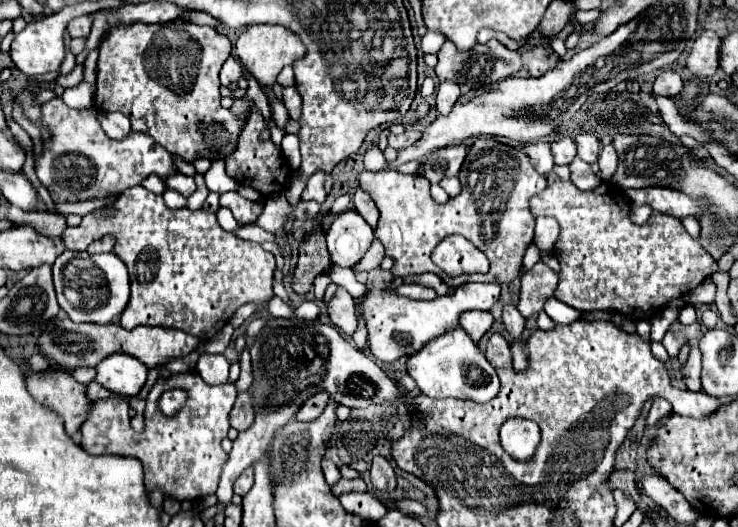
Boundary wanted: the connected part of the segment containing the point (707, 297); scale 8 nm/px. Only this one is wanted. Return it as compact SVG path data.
M713 279L703 281L703 285L693 289L691 295L687 293L683 299L689 305L711 305L711 303L715 303L715 283L713 283Z

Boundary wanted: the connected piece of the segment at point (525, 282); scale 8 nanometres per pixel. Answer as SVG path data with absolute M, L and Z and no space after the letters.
M535 263L525 275L521 277L521 291L519 291L519 313L529 319L543 311L543 305L549 297L555 293L555 285L559 283L559 277L553 269L549 269L545 263Z

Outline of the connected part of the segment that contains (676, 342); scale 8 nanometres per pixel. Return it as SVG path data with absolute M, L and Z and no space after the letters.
M675 321L675 323L669 327L669 331L665 333L665 337L663 337L661 343L665 345L669 357L677 357L677 353L679 353L679 349L681 349L683 343L687 343L687 341L693 343L693 341L699 339L699 337L701 337L699 325L683 325L683 323Z

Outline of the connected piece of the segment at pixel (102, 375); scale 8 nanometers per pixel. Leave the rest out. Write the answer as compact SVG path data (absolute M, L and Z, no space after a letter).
M111 355L107 357L107 361L101 361L95 369L95 381L123 397L137 395L143 389L149 373L147 365L127 355Z

